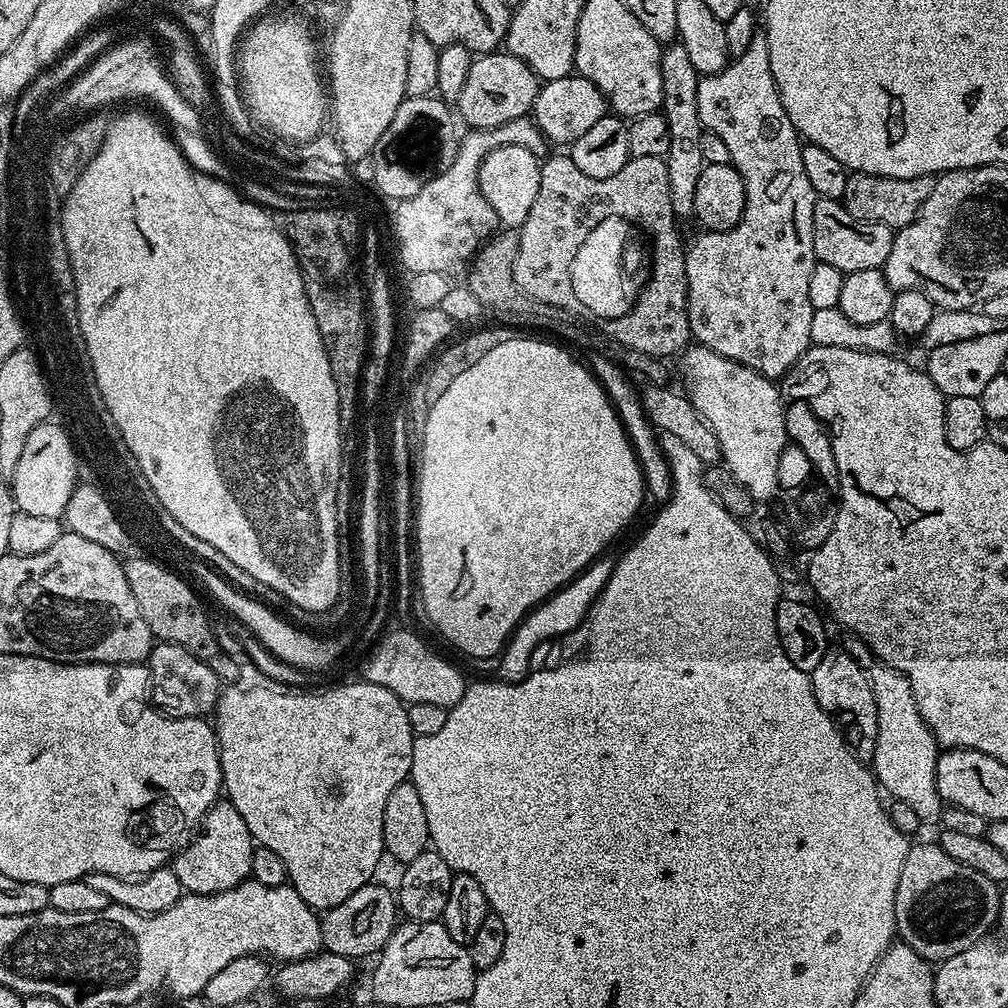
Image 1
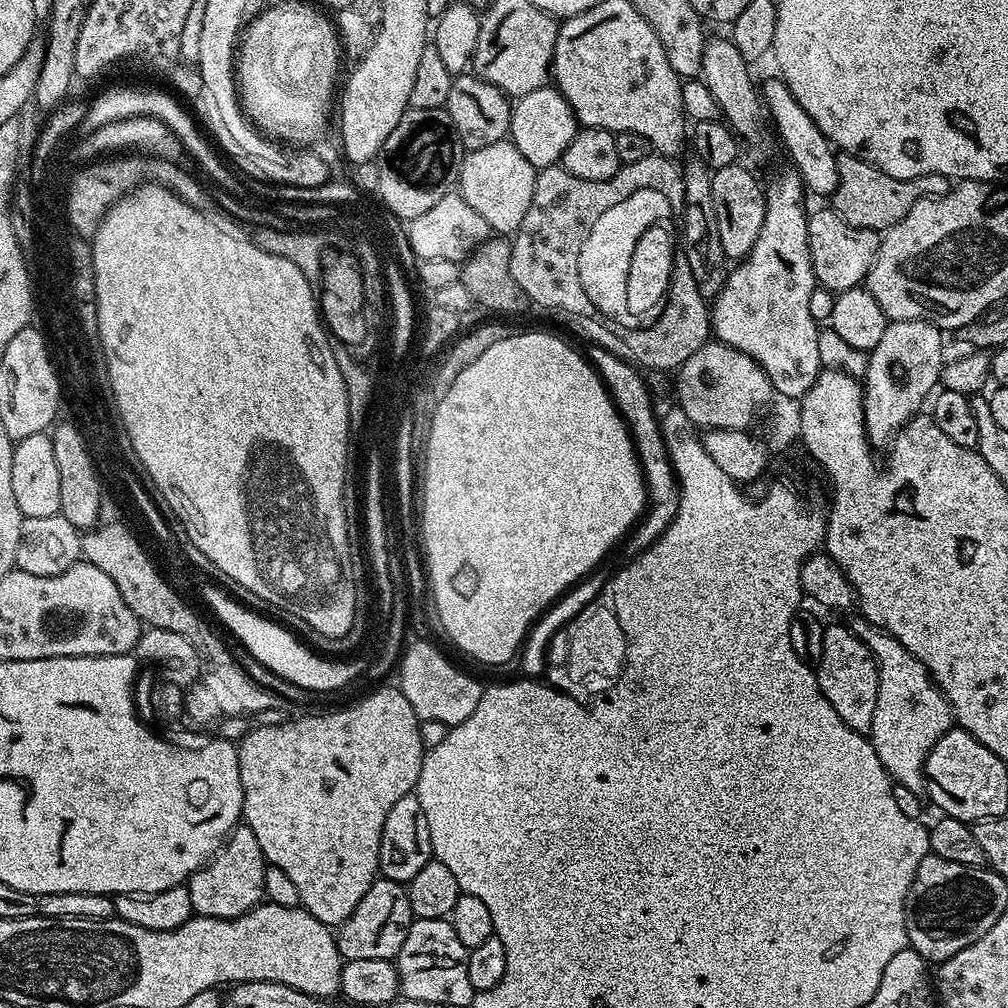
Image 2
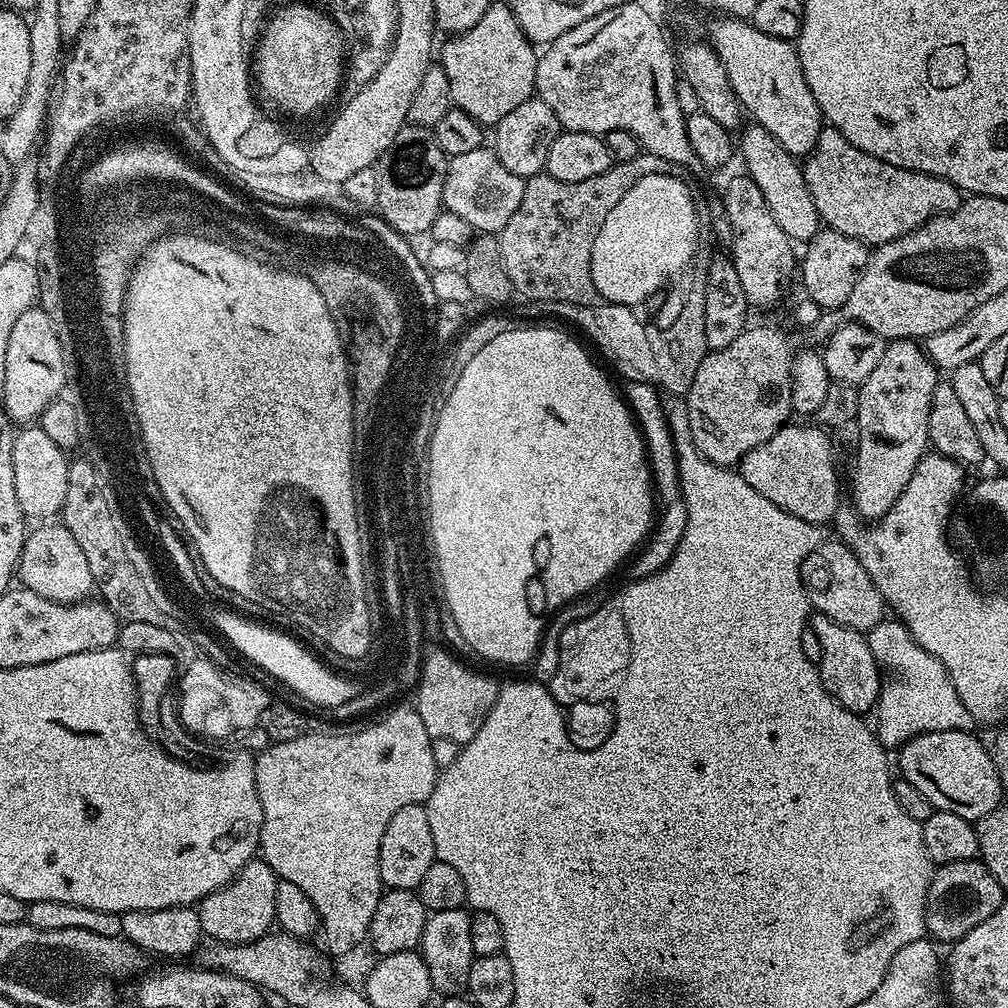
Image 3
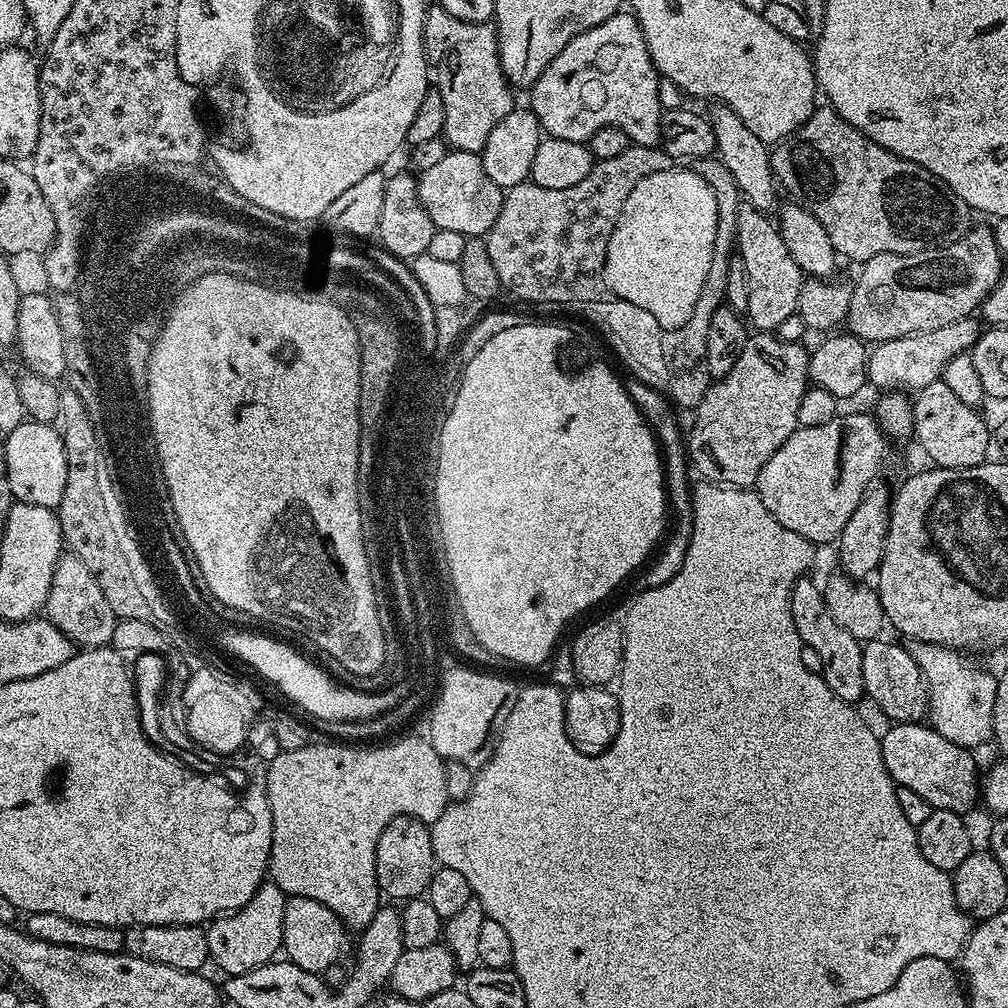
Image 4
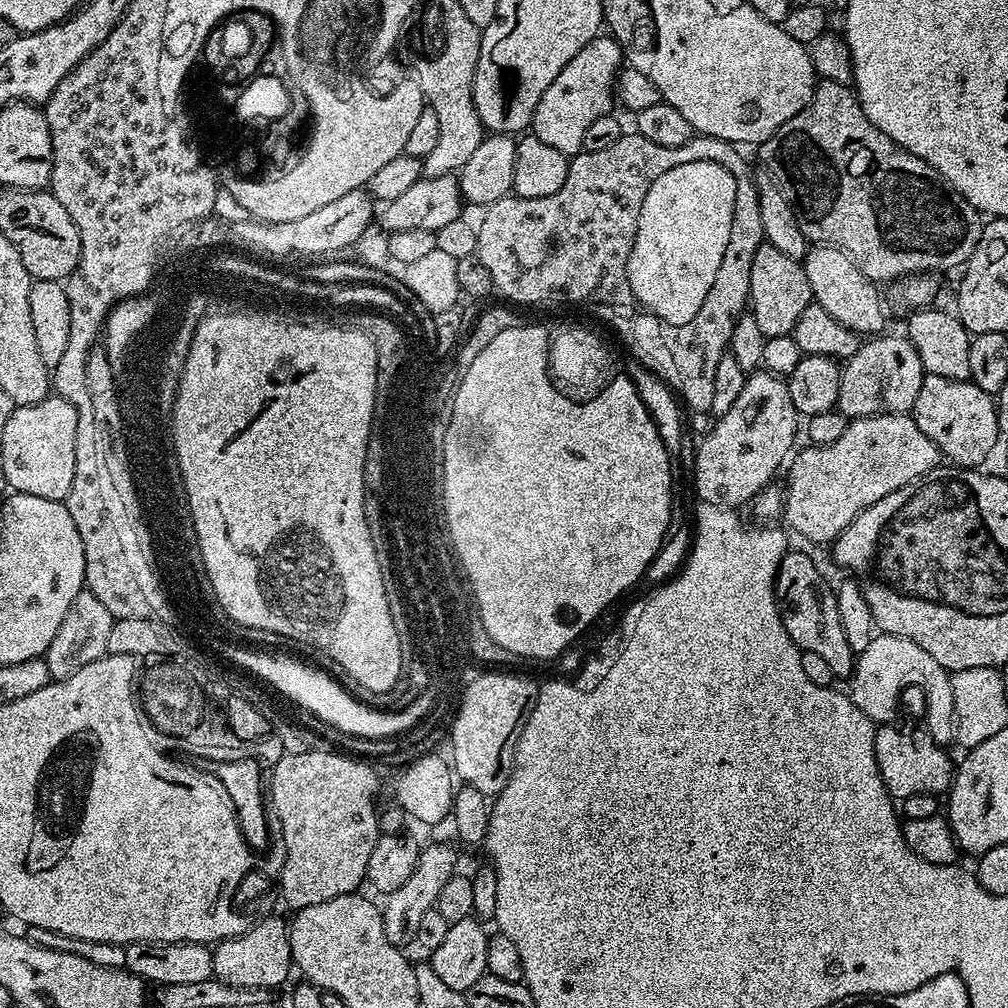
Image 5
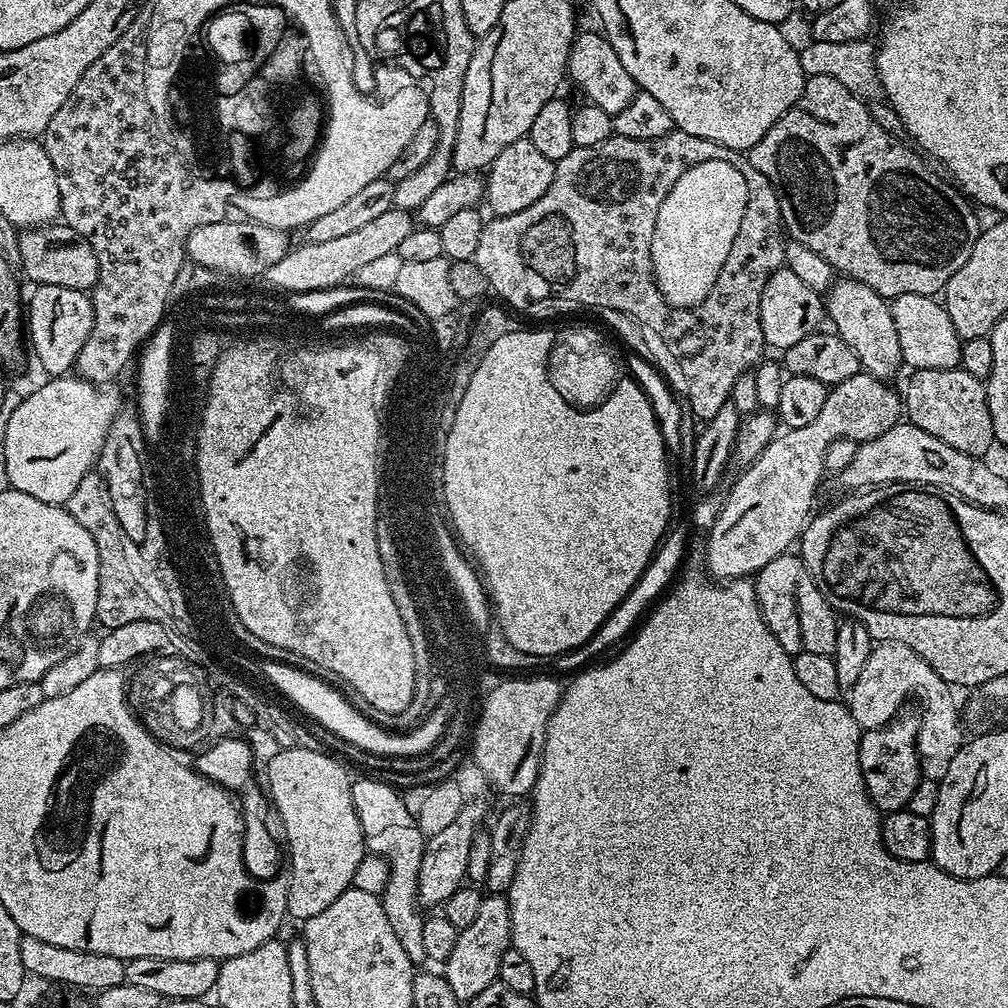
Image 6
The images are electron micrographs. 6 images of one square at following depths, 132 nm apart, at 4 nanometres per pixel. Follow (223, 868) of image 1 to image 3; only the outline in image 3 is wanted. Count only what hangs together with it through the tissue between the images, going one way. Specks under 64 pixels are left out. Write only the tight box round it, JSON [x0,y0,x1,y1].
[198,858,278,944]

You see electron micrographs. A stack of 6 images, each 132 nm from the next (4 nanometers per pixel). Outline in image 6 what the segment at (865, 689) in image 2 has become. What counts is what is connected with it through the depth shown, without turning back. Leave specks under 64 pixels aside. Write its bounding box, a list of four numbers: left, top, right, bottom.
[754,554,838,657]

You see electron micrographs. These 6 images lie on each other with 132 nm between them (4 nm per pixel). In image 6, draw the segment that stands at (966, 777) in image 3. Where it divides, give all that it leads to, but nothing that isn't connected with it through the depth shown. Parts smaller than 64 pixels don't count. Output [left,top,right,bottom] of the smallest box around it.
[858,718,922,814]

